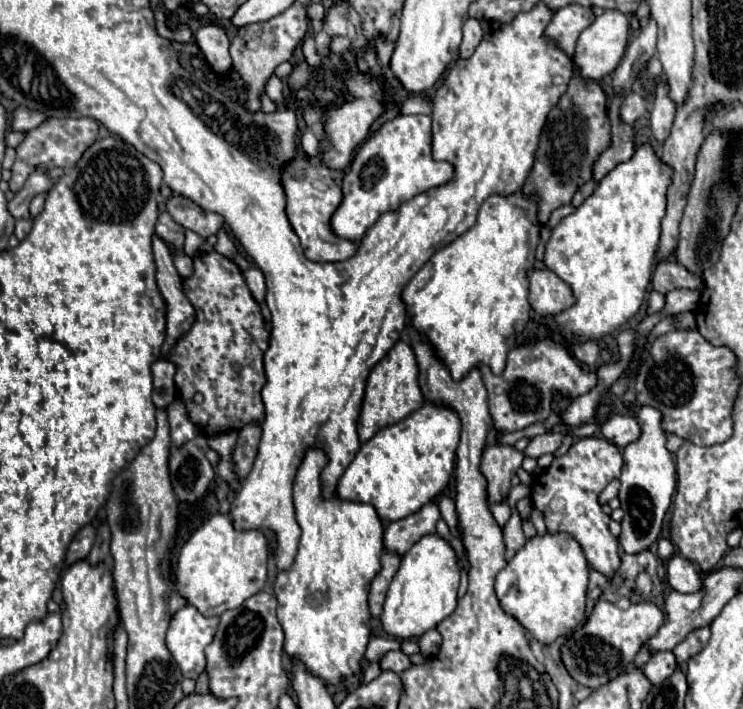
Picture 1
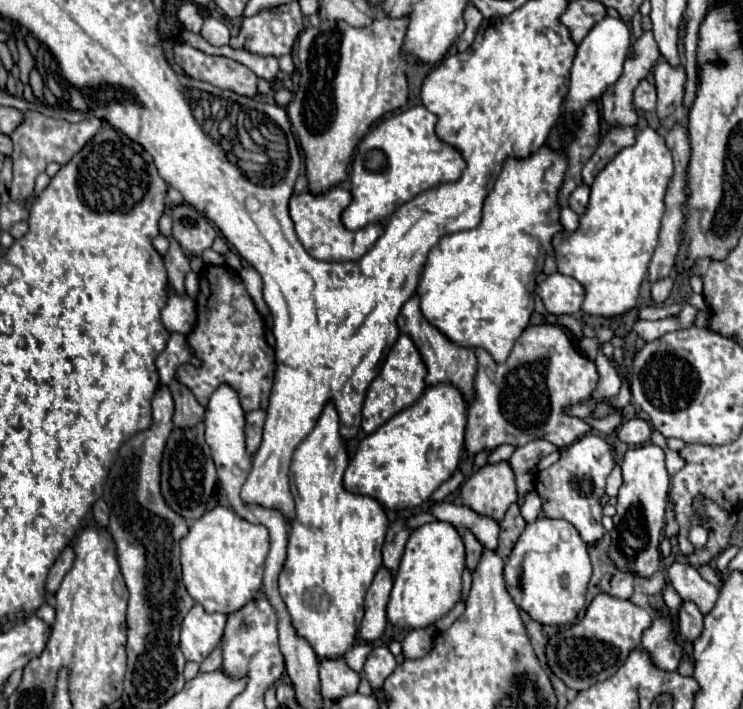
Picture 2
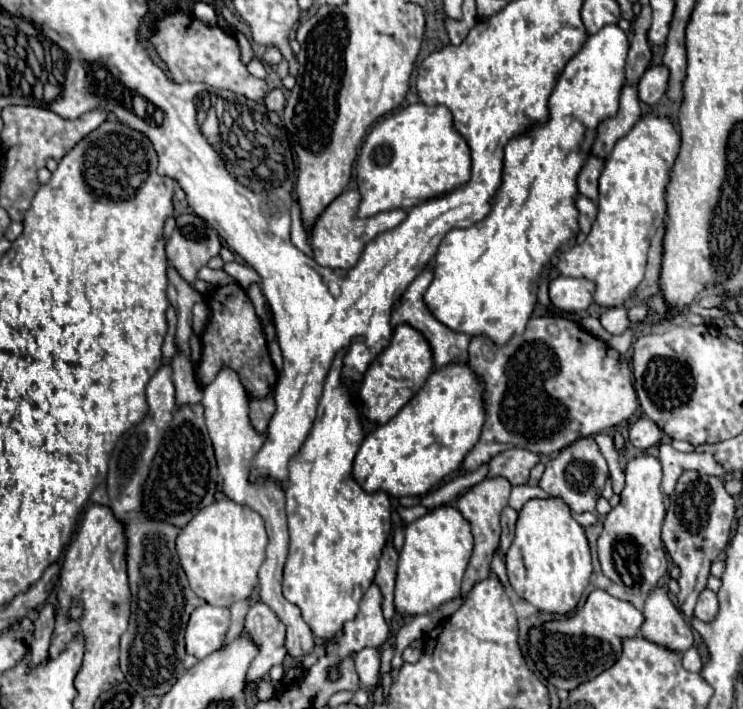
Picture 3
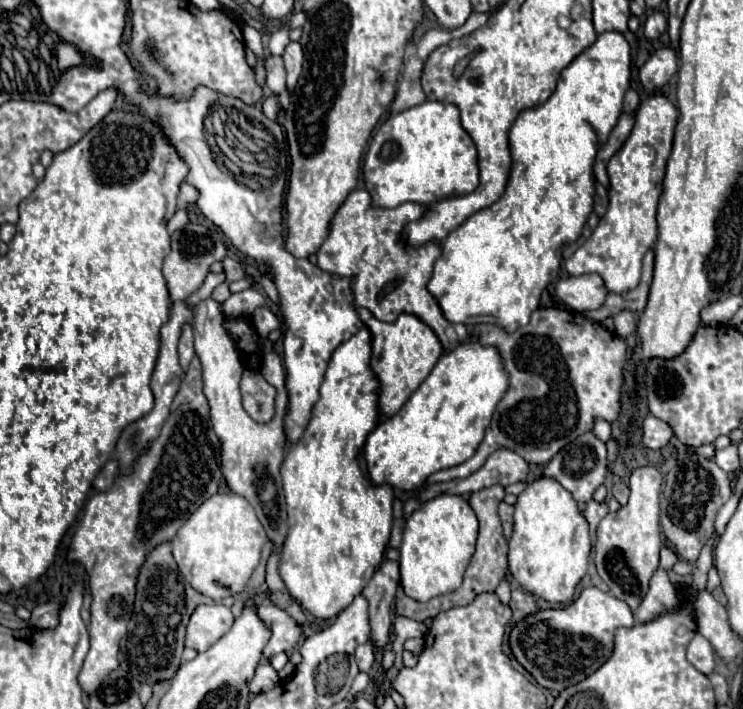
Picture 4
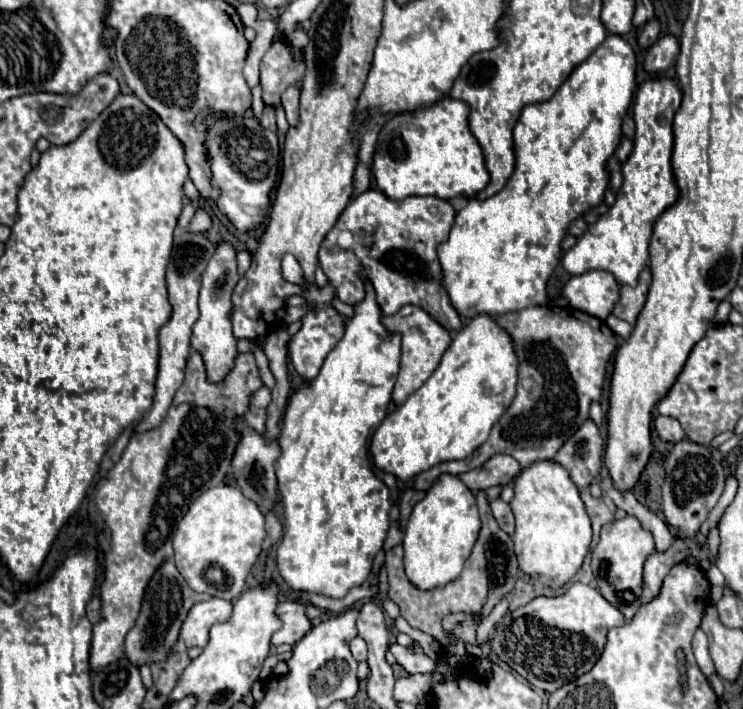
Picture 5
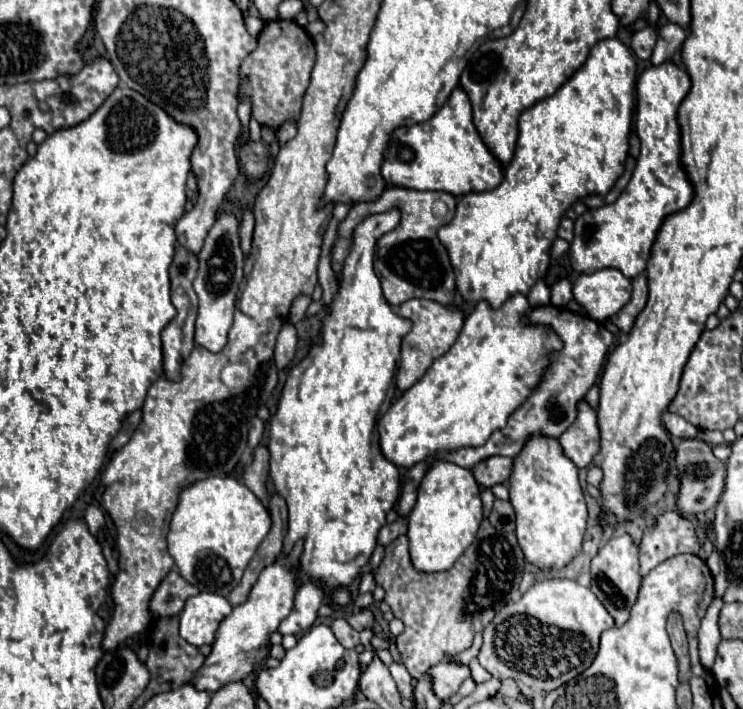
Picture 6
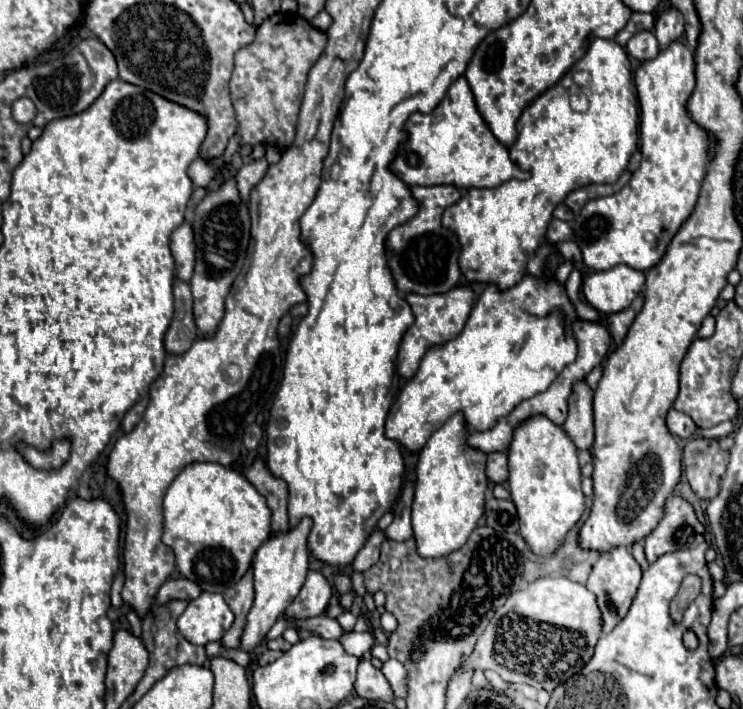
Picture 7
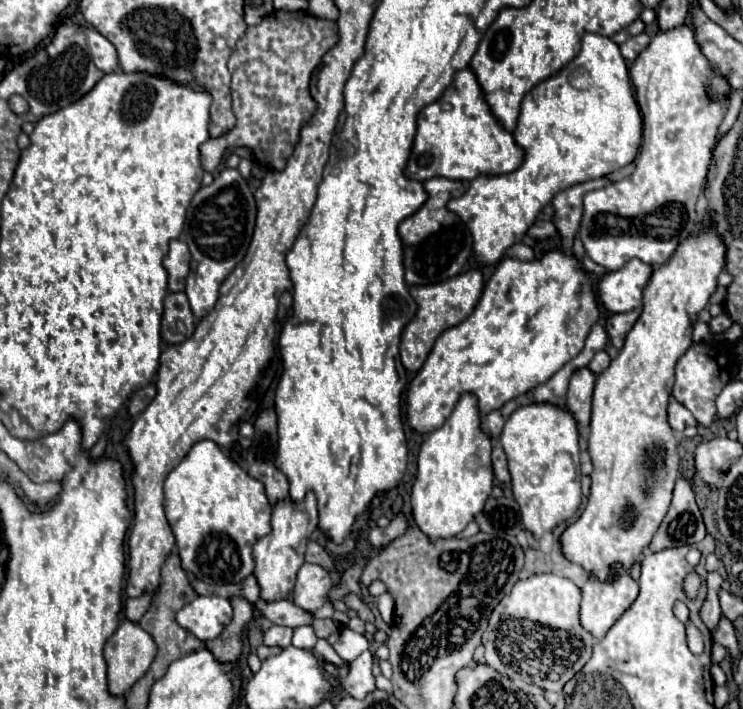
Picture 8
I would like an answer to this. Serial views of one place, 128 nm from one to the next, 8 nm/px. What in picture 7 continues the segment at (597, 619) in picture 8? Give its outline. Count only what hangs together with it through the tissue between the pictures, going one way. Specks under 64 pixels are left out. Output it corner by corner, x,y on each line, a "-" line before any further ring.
616,546
610,552
602,552
602,556
598,558
598,562
592,568
586,588
590,592
594,592
598,598
598,606
602,610
602,620
604,620
604,632
610,632
626,616
626,612
638,592
640,578
642,578
640,564
634,560
634,556
630,554
630,550
626,546

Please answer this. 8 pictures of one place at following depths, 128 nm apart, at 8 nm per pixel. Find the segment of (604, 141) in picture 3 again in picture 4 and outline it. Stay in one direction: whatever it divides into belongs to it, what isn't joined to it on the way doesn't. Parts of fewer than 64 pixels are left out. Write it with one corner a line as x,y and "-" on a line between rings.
622,112
618,124
614,126
614,130
610,132
606,144
598,150
596,154
596,162
594,162
594,176
596,180
608,188
608,174
606,174
606,164
608,160
622,148
622,144
626,142
626,138
630,136
630,130
632,130
632,124
634,124
634,114
626,114

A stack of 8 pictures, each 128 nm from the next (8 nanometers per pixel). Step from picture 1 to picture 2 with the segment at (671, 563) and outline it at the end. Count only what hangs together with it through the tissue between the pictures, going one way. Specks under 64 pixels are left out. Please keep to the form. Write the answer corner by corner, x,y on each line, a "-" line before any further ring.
676,560
668,568
668,578
674,590
682,596
682,600
694,602
702,614
708,614
714,608
716,598
718,598
718,588
706,582
698,574
698,570
692,568
692,564
684,560

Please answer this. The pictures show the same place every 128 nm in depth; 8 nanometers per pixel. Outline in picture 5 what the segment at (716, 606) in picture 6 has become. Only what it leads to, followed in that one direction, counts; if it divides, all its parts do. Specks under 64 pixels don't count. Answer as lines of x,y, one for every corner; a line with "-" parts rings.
698,630
692,638
692,650
694,650
694,658
700,666
700,670
704,672
704,676
712,676
714,674
714,662
708,654
708,638
702,630

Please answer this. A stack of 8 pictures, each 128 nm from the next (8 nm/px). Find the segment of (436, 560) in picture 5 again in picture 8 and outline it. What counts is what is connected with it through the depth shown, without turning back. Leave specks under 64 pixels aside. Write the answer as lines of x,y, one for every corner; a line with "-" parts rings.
464,394
450,418
424,438
418,454
418,474
412,486
412,516
428,540
454,538
482,512
494,482
490,452
490,438
480,428
476,398

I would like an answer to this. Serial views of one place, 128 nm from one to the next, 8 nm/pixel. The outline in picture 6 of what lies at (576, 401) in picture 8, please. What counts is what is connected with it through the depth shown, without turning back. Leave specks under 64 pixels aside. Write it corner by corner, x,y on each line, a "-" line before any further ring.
578,404
576,422
558,438
564,456
570,458
576,468
588,468
594,454
600,450
600,432
596,412
586,404

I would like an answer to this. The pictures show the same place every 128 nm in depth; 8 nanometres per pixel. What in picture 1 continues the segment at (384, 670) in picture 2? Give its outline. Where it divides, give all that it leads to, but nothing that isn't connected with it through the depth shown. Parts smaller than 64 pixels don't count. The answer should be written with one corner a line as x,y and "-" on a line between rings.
388,652
382,660
382,670
392,670
392,672
404,672
412,666
410,658
404,652

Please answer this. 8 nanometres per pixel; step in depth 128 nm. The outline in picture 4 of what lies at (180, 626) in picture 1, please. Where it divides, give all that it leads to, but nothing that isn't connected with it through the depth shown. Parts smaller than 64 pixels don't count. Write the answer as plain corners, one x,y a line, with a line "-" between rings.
224,604
198,606
188,622
186,648
206,652
234,624
234,614

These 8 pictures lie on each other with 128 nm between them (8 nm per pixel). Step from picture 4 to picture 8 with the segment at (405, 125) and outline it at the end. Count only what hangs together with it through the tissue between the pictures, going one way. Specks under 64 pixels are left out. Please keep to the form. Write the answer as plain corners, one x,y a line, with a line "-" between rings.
470,68
460,70
442,98
426,106
420,114
414,146
408,166
404,168
404,172
418,182
426,182
436,176
468,182
484,174
508,174
522,164
524,150
516,146
512,134
506,132
492,116

